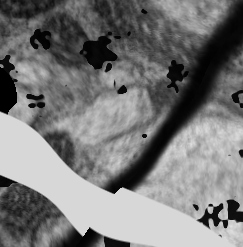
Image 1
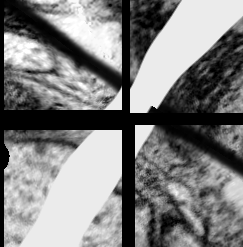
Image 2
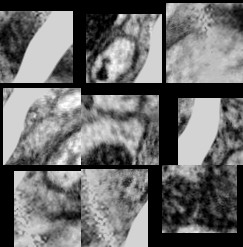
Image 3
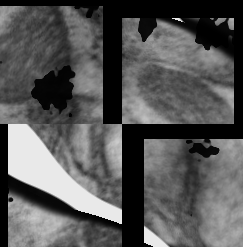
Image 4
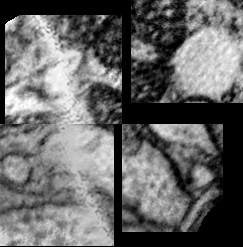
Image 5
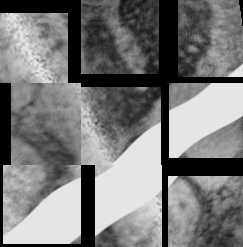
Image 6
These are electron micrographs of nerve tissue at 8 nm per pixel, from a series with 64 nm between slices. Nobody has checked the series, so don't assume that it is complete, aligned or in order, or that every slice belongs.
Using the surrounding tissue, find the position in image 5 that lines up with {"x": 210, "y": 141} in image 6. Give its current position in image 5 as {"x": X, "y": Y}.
{"x": 205, "y": 67}

